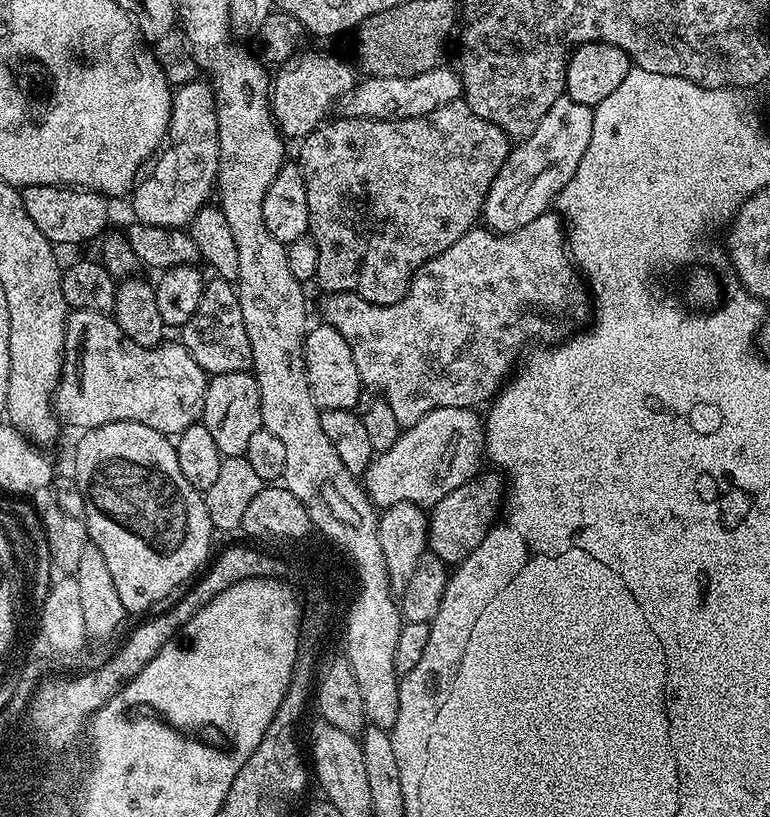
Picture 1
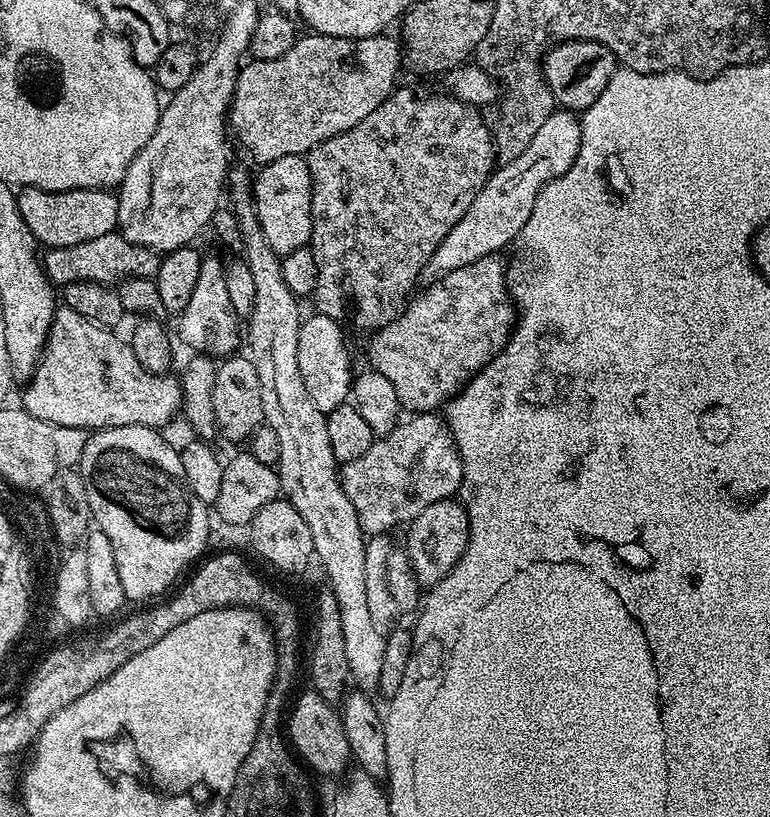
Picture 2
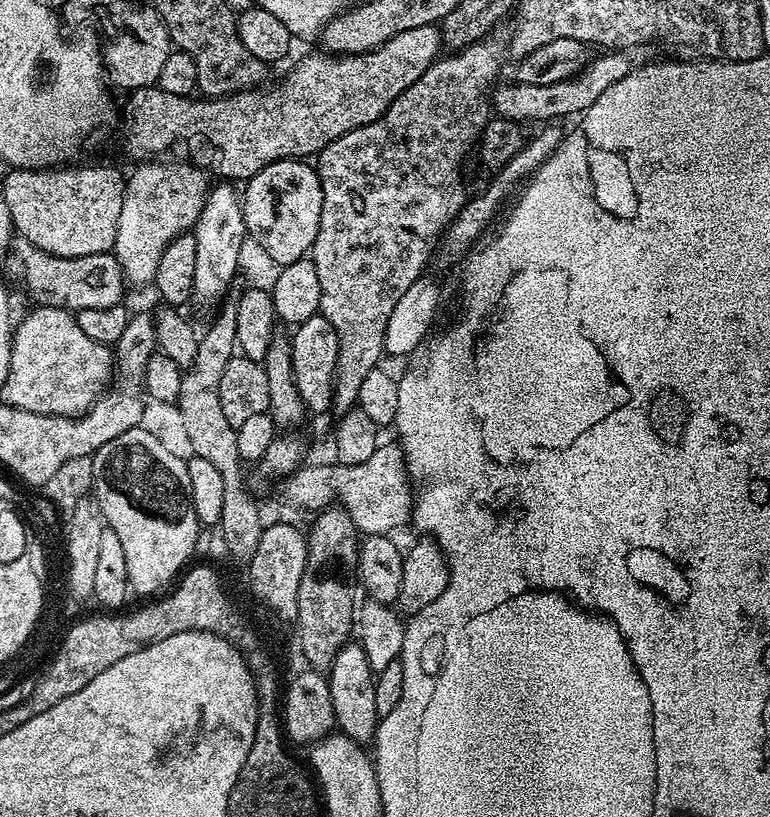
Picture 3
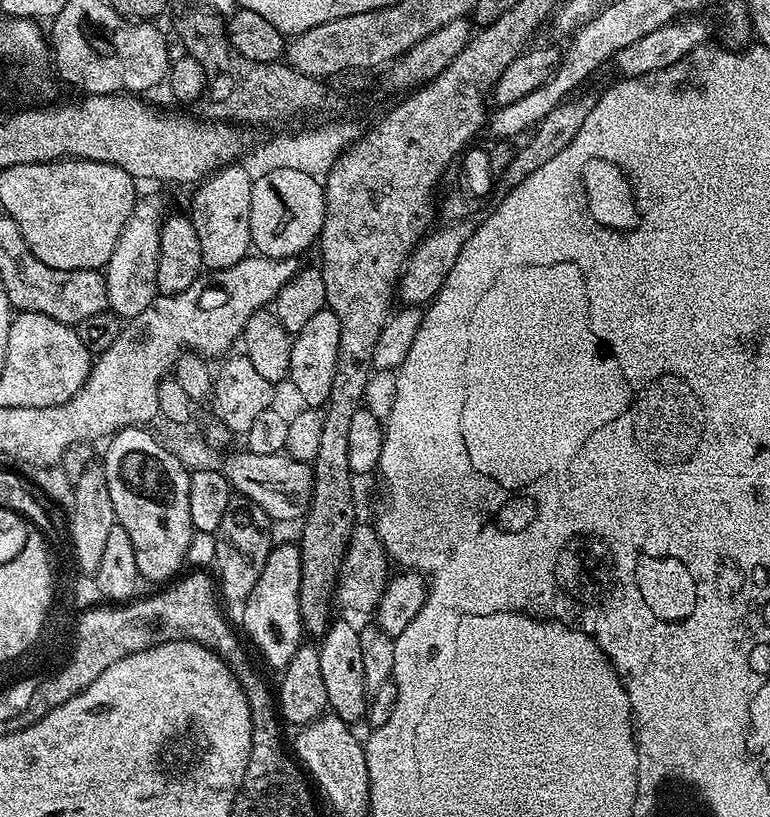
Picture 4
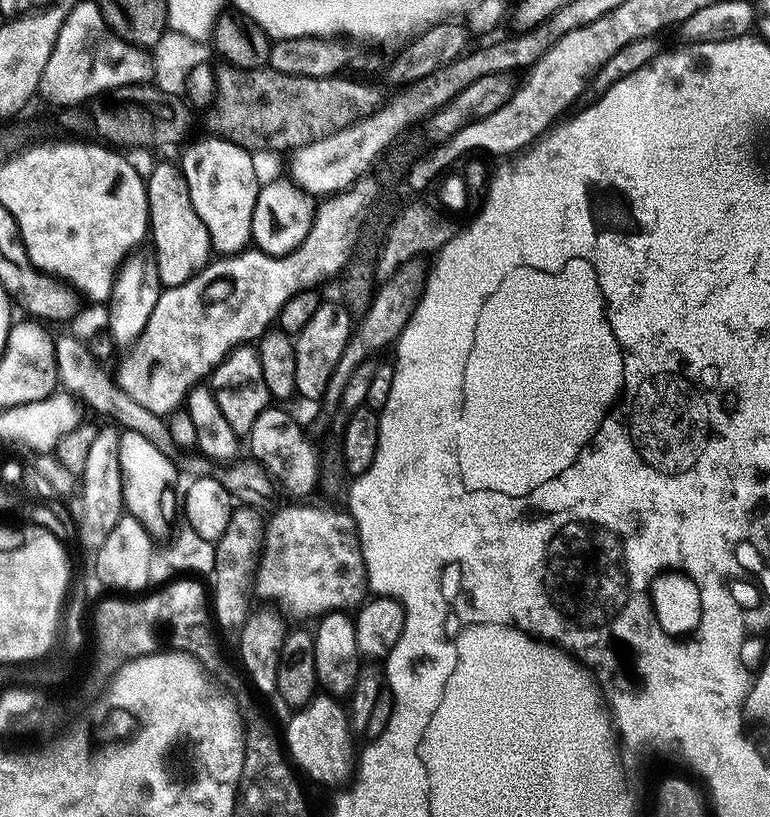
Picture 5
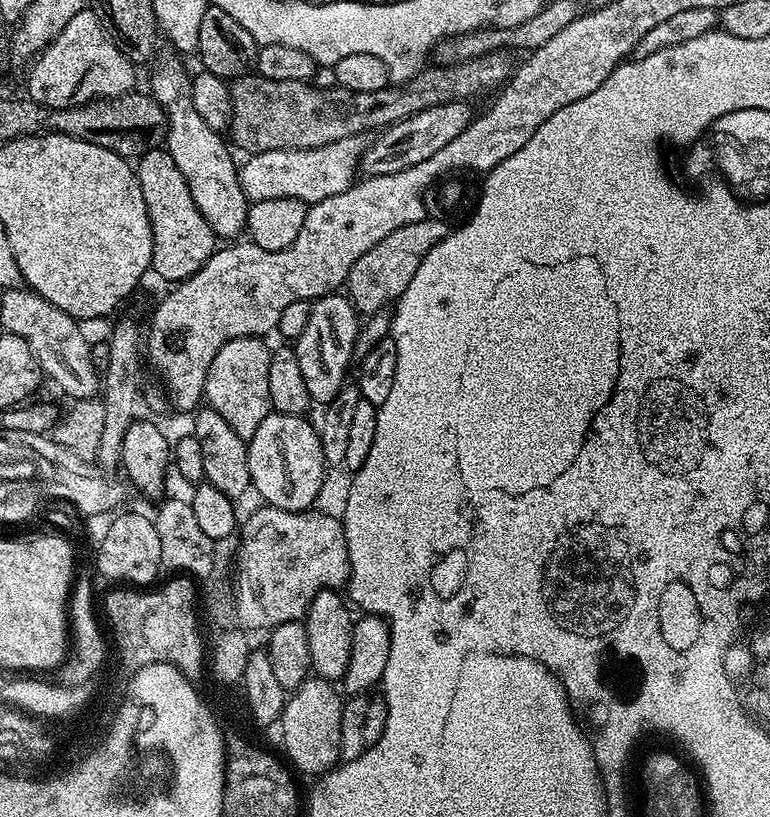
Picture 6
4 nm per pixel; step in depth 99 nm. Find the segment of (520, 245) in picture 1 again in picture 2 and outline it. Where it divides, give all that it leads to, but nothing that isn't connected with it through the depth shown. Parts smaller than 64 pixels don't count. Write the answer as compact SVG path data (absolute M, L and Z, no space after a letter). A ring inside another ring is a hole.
M495 255L486 256L472 265L450 270L440 280L431 281L428 289L420 297L417 295L395 320L371 333L372 341L368 344L371 371L382 374L394 386L401 409L408 411L409 408L412 414L431 413L439 409L439 404L440 407L447 405L503 349L506 343L506 264L498 259Z

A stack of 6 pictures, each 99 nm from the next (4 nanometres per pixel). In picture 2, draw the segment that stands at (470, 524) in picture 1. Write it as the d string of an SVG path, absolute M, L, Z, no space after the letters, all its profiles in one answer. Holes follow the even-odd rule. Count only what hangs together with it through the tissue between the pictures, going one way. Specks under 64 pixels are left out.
M452 498L436 501L409 523L408 530L406 552L411 575L421 587L433 588L452 572L465 552L470 534L467 509Z

